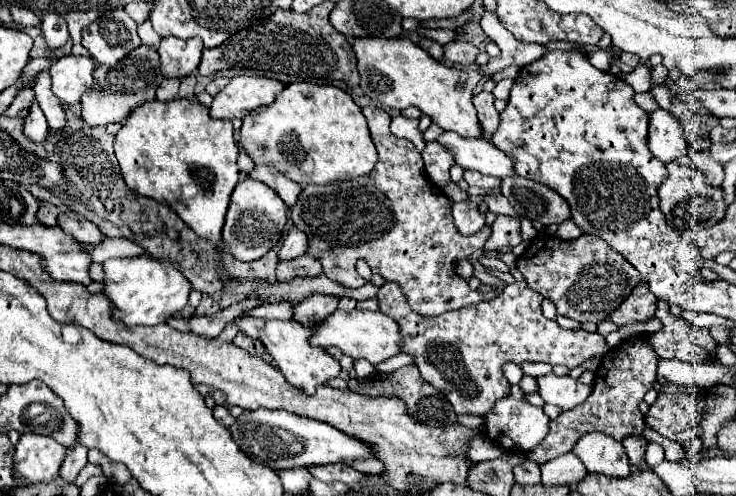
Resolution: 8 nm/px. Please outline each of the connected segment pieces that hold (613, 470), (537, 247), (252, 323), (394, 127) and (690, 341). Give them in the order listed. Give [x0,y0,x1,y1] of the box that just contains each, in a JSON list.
[[573,435,631,479],[517,233,641,323],[233,317,263,337],[391,115,425,151],[647,301,711,365]]

